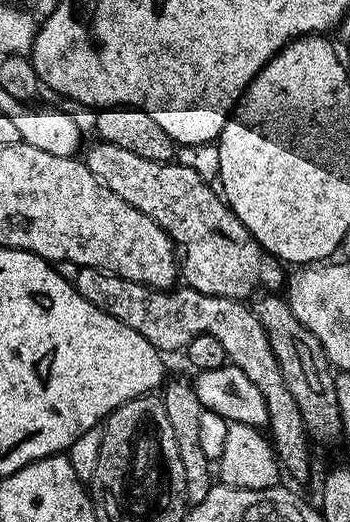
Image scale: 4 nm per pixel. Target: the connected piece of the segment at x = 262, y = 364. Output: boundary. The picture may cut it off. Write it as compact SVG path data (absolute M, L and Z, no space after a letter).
M79 267L74 272L73 284L82 297L89 299L93 307L105 311L105 315L113 315L113 319L125 323L125 327L145 335L145 339L149 339L149 343L153 343L157 350L186 350L190 341L198 336L209 335L217 339L224 347L226 360L245 371L245 376L257 386L257 391L261 391L261 399L265 399L265 411L269 411L266 428L271 429L269 440L282 472L286 476L288 473L295 481L310 479L311 453L307 450L307 428L289 387L285 387L285 375L281 375L281 367L273 355L273 349L269 347L265 329L261 327L250 304L234 297L205 295L186 287L175 287L170 291L151 289L147 285L104 273L102 269Z

